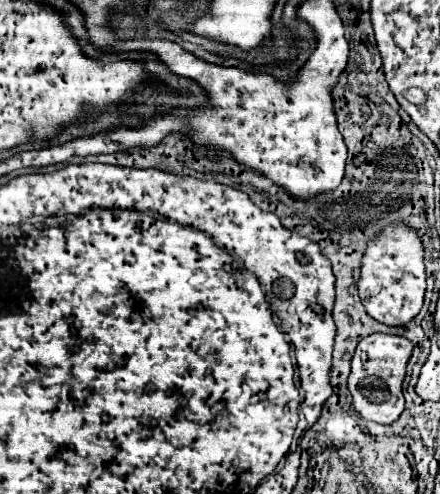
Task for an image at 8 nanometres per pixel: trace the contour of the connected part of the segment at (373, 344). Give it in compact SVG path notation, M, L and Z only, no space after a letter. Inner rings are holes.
M371 334L357 344L357 350L351 360L349 392L353 396L355 410L371 422L393 424L403 412L403 392L401 384L405 378L405 366L411 358L413 342L403 336L391 334Z

